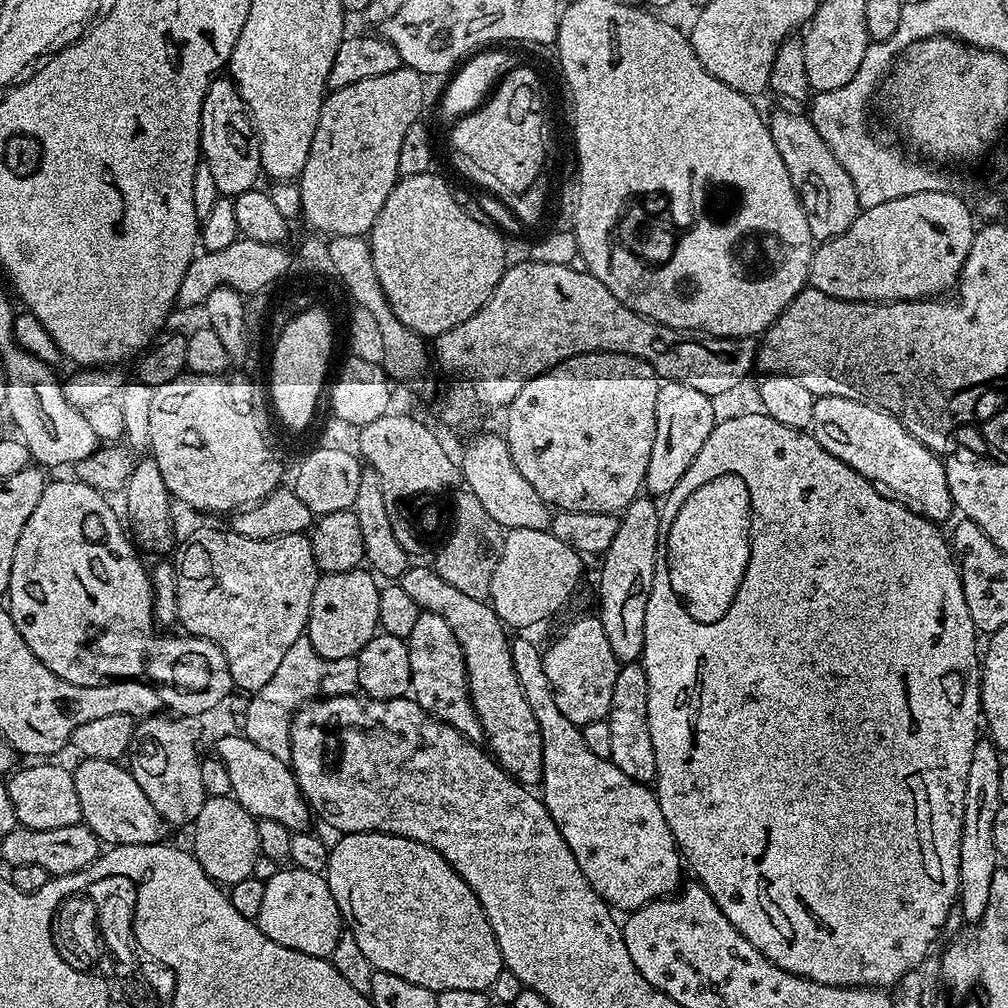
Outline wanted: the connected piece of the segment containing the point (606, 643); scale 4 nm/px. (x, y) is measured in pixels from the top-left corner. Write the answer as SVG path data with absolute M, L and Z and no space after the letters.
M599 615L574 621L548 649L543 649L542 655L554 702L570 722L583 726L607 717L621 663L614 658L614 650L610 650L610 641L606 638L606 630L602 630Z

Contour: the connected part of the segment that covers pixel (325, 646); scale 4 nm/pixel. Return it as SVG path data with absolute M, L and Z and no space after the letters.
M363 567L345 572L326 572L317 579L314 598L310 602L306 635L322 658L341 660L360 655L363 647L378 632L380 589L377 577Z

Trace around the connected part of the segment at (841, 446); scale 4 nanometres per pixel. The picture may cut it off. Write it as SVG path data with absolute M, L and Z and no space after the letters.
M818 396L810 431L825 450L834 454L834 458L858 470L858 474L877 485L883 495L899 500L911 512L933 522L941 522L953 515L954 505L946 482L944 460L922 446L922 442L918 442L898 418L872 404L837 396Z

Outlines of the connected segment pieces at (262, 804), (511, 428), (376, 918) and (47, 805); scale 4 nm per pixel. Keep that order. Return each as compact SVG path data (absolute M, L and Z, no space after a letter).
M243 734L222 737L216 744L215 755L229 771L232 796L257 820L274 818L274 822L282 822L282 826L289 830L304 830L309 827L308 801L300 793L296 776L287 761L267 753L262 746L250 742Z
M587 352L581 356L575 356L569 360L563 360L558 366L554 366L548 372L543 372L538 378L534 378L530 382L526 382L526 386L522 386L522 390L518 390L518 394L513 398L512 403L506 409L508 415L508 425L502 429L502 435L510 450L510 458L514 458L514 466L518 466L518 474L522 474L522 478L526 478L526 482L530 482L530 486L534 486L534 490L543 499L544 503L553 509L561 512L569 512L570 510L578 510L579 512L615 512L623 513L625 508L630 506L630 502L634 502L637 496L641 495L644 488L644 479L646 478L646 466L650 463L650 449L654 446L654 402L658 402L658 390L662 381L656 375L655 370L649 364L642 362L642 358L634 358L630 354L618 354L617 352Z
M350 832L341 835L340 841L329 851L326 879L334 894L334 902L338 902L338 910L344 918L347 931L352 933L354 942L358 942L362 954L366 954L366 958L370 958L373 969L377 972L398 974L398 978L406 978L406 982L426 986L430 991L437 993L442 990L491 989L494 978L498 978L500 969L504 967L504 960L500 957L500 947L494 938L494 930L474 894L474 890L470 890L468 883L452 869L450 862L446 862L446 858L442 858L442 854L438 854L422 842L414 842L385 832Z
M32 762L29 768L17 767L15 771L7 777L8 793L10 802L14 806L17 825L34 830L59 830L61 826L74 826L81 823L82 807L78 802L77 787L73 778L71 767L63 768L56 762Z

